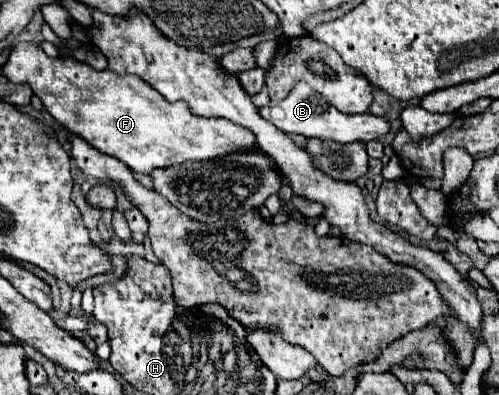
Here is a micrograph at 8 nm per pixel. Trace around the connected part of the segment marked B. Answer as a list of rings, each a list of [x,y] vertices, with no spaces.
[[[297,81],[289,95],[281,99],[279,103],[271,107],[259,107],[259,113],[263,119],[271,121],[275,127],[279,127],[285,133],[299,133],[305,137],[319,137],[319,139],[331,139],[337,143],[353,143],[353,141],[371,141],[389,131],[389,123],[383,117],[375,117],[369,113],[363,115],[345,115],[337,111],[321,93],[313,91],[305,81]]]

